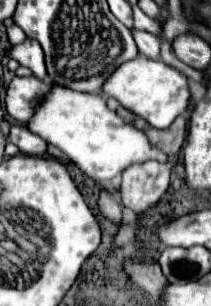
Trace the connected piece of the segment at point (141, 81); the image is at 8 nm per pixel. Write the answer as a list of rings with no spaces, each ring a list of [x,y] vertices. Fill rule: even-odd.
[[[132,59],[122,63],[122,67],[118,67],[118,71],[114,71],[114,75],[106,81],[102,91],[118,99],[122,107],[146,119],[156,129],[170,127],[174,119],[184,115],[190,105],[190,87],[186,75],[166,65],[164,61],[152,61],[152,59]]]

